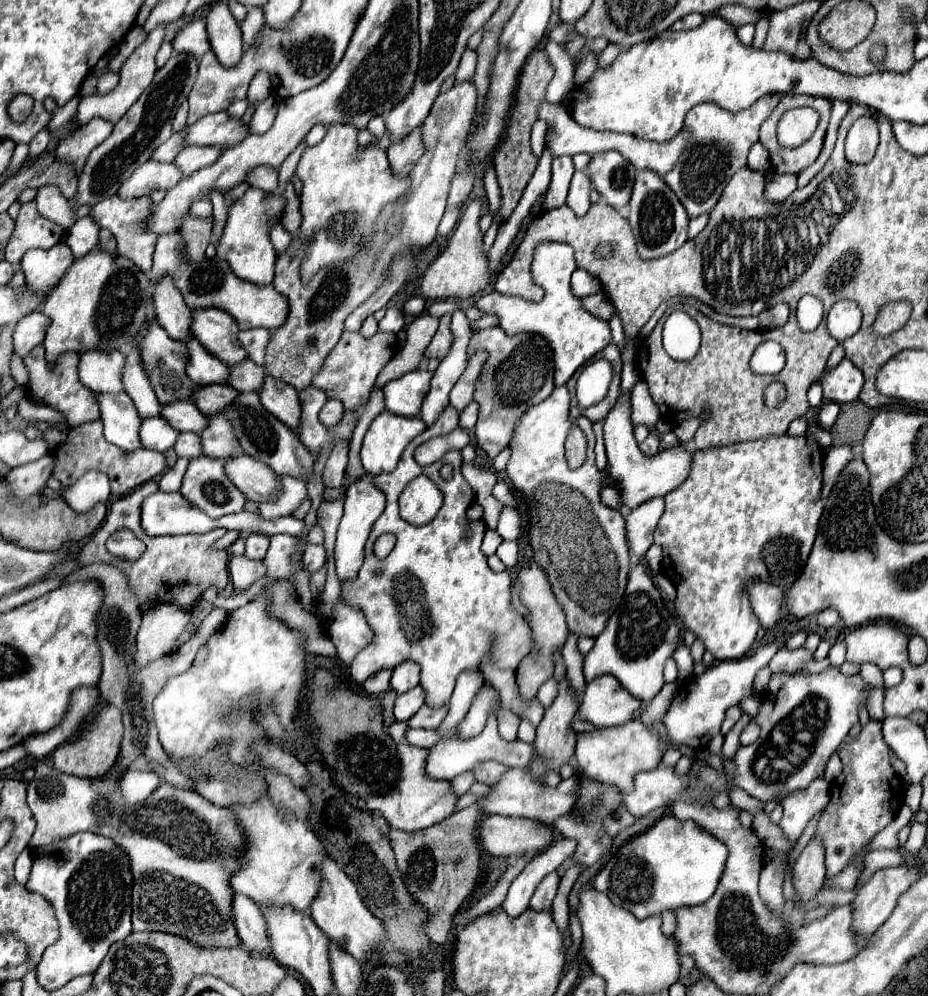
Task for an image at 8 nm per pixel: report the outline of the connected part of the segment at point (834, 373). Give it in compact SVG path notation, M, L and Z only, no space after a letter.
M840 361L834 369L824 369L818 383L824 389L824 399L834 403L856 401L862 389L864 377L850 361Z

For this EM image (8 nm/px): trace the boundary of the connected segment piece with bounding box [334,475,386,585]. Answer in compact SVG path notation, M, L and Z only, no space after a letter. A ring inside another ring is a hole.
M366 475L364 479L350 483L348 491L346 491L346 503L344 503L344 515L342 521L338 525L338 535L336 535L336 575L340 585L344 585L344 581L352 581L356 579L362 561L364 561L364 545L366 539L372 531L372 525L376 523L378 515L386 509L386 495L374 487L372 483L372 475Z

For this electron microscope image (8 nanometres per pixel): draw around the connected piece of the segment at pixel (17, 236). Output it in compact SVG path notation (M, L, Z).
M34 201L26 203L20 207L20 213L16 217L16 229L6 245L6 261L12 265L18 265L22 255L28 249L40 247L40 249L50 249L56 243L60 243L64 239L64 229L60 229L56 223L52 223L50 219L42 217L36 207Z

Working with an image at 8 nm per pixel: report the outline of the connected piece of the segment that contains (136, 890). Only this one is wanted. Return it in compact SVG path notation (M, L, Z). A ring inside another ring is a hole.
M120 753L114 767L96 779L84 779L56 771L52 765L38 763L36 775L28 783L28 807L36 819L36 833L32 835L30 849L44 849L60 839L74 835L76 831L90 831L112 839L122 847L128 857L134 887L132 887L132 925L134 931L164 931L186 937L202 947L234 947L240 945L236 929L232 929L232 895L228 875L236 869L236 859L244 847L240 829L228 817L224 807L216 807L202 799L194 791L178 789L172 785L160 785L142 805L124 807L120 803L118 779L120 767L128 765L130 755Z

